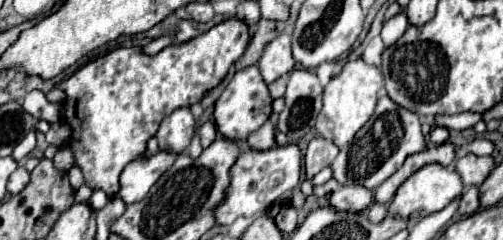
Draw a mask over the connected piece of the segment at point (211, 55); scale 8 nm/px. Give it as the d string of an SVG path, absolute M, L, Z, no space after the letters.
M228 19L210 31L194 37L186 43L174 43L162 49L158 55L142 53L142 47L120 47L96 61L88 63L80 71L76 71L70 79L62 81L58 87L66 93L66 101L74 101L72 113L64 115L72 129L72 137L68 139L70 151L74 155L74 165L80 167L84 181L90 189L102 189L108 197L114 197L120 191L118 177L122 169L140 157L146 157L146 143L156 135L160 121L170 115L178 107L190 107L200 103L202 97L214 89L228 73L228 69L242 57L248 45L248 25L238 19Z

